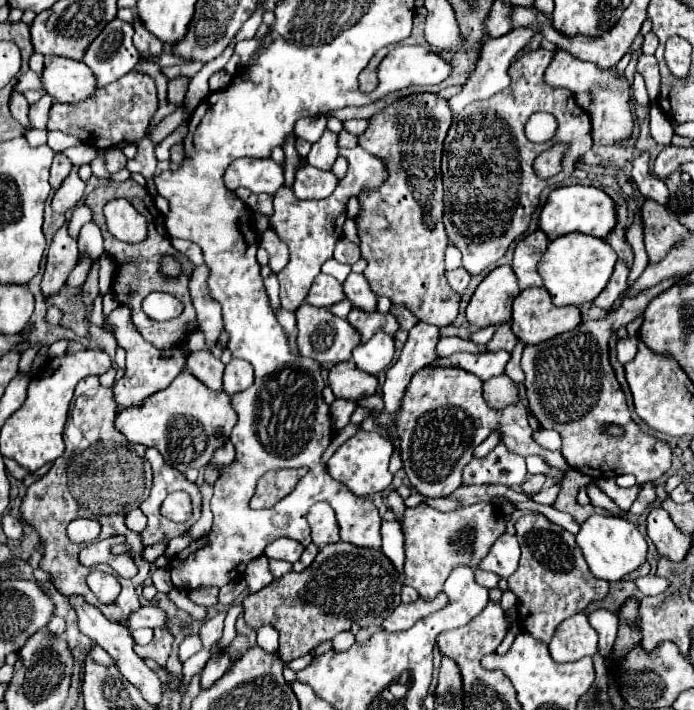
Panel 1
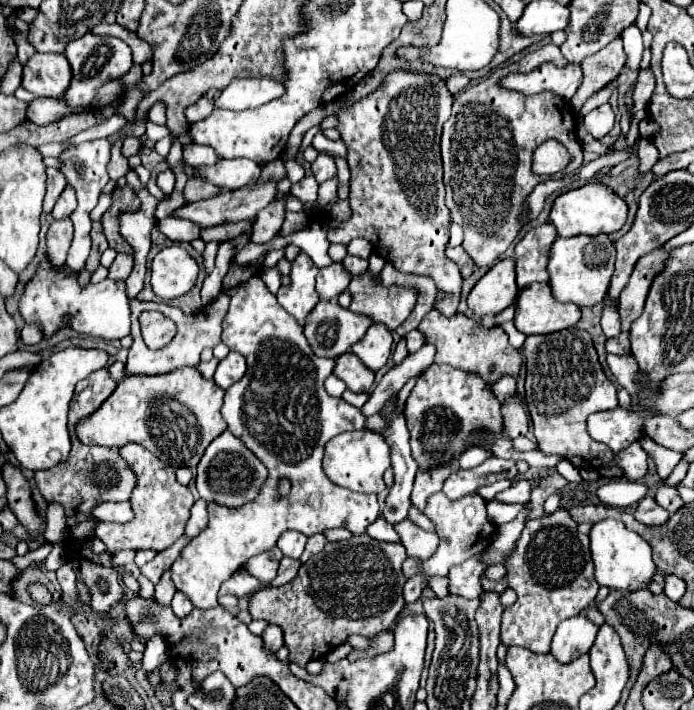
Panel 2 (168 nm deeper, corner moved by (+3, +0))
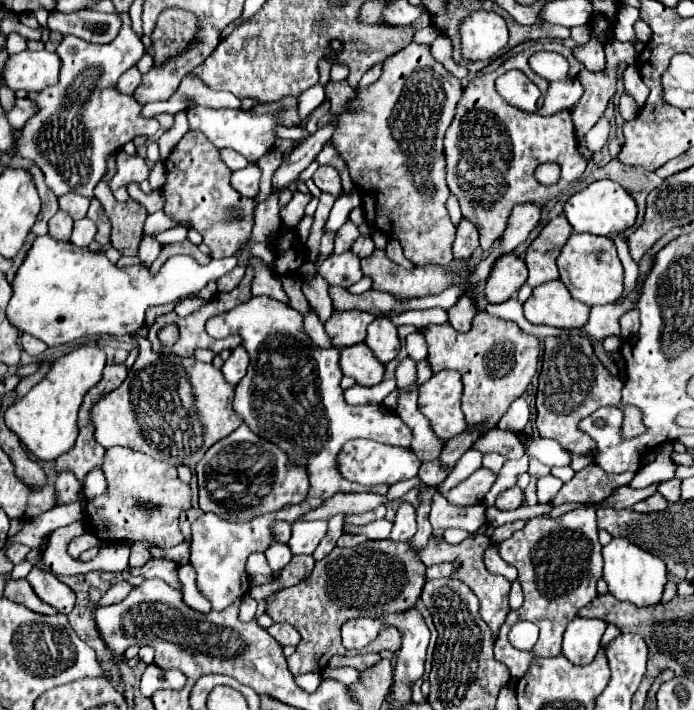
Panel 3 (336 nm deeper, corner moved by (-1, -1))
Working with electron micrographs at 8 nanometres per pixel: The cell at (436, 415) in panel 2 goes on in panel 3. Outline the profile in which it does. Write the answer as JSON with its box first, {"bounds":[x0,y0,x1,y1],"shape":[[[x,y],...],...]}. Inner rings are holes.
{"bounds":[419,371,465,437],"shape":[[[441,371],[419,387],[419,411],[431,421],[439,437],[455,437],[465,429],[461,411],[463,383],[459,373]]]}

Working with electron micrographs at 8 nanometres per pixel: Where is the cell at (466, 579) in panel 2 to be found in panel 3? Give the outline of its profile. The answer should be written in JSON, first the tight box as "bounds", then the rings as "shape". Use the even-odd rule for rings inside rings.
{"bounds":[495,507,603,681],"shape":[[[581,507],[557,519],[531,519],[525,529],[513,533],[509,539],[497,545],[501,557],[517,567],[519,581],[525,593],[525,603],[521,605],[521,609],[507,615],[495,643],[495,659],[511,669],[511,677],[515,681],[527,673],[533,659],[557,657],[561,653],[561,641],[567,623],[577,617],[577,611],[583,605],[591,603],[597,597],[595,587],[599,577],[603,575],[603,557],[597,533],[599,529],[595,521],[595,507]],[[521,619],[533,621],[541,629],[539,641],[531,651],[519,651],[507,639],[511,625]]]}

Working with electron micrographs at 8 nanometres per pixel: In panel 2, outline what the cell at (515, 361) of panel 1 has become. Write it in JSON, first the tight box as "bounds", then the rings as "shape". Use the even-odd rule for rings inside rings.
{"bounds":[503,322,525,350],"shape":[[[509,322],[509,324],[503,324],[503,328],[505,328],[505,332],[507,332],[509,344],[511,344],[513,348],[517,348],[517,350],[519,350],[519,348],[523,346],[523,340],[525,340],[525,336],[523,336],[523,334],[521,334],[521,332],[519,332],[515,326],[513,326],[513,322]]]}

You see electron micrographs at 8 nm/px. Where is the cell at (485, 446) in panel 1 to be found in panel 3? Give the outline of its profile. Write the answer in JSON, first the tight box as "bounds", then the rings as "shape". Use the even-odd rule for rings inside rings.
{"bounds":[437,449,483,495],"shape":[[[469,449],[469,451],[457,461],[455,469],[451,471],[451,475],[447,475],[447,479],[439,483],[437,491],[445,495],[445,493],[447,493],[449,489],[453,489],[457,483],[461,483],[463,479],[467,479],[471,473],[475,473],[475,471],[481,467],[481,457],[483,457],[483,455],[481,455],[479,451]]]}

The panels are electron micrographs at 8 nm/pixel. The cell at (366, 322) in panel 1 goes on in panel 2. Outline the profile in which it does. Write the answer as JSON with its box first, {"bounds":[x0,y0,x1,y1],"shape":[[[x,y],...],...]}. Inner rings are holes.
{"bounds":[349,272,417,330],"shape":[[[369,272],[355,276],[349,284],[351,292],[351,312],[371,316],[375,324],[385,324],[389,330],[395,330],[413,310],[417,292],[413,288],[383,288],[381,282],[375,282]]]}

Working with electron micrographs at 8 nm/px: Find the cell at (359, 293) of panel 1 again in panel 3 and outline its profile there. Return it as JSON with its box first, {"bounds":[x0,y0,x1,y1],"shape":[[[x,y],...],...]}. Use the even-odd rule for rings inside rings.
{"bounds":[351,235,375,257],"shape":[[[359,235],[359,237],[355,239],[351,251],[357,253],[359,257],[367,257],[367,255],[371,255],[371,251],[375,251],[375,243],[373,243],[373,239],[367,237],[367,235]]]}

